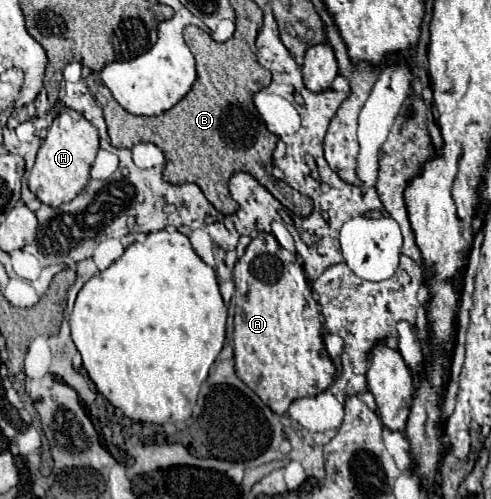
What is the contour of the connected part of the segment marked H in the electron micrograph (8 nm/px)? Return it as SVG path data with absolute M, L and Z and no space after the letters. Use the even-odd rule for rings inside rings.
M65 110L59 114L37 152L35 166L29 172L29 190L47 206L61 206L71 202L89 182L89 170L99 150L99 132L79 112Z

